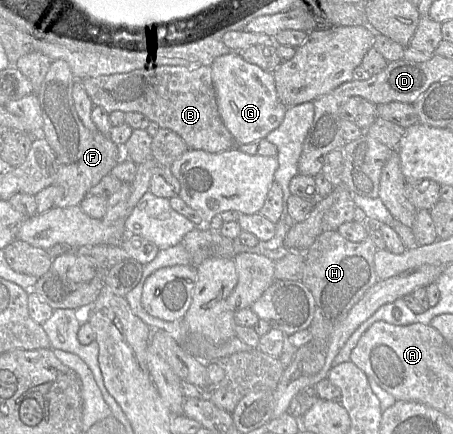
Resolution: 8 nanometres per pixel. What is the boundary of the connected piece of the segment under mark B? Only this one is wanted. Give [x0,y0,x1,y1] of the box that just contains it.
[81,66,235,153]

